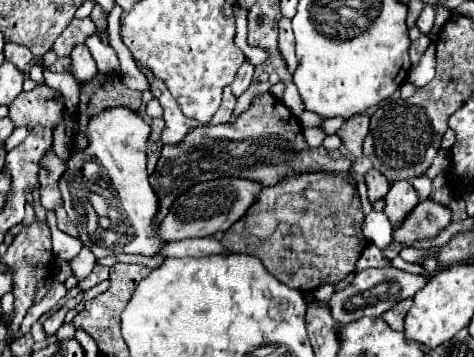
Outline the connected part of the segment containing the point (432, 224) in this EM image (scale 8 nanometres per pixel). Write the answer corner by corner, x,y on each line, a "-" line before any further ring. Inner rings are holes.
423,200
405,218
405,222
397,230
393,230
393,240
415,242
415,240
433,238
449,222
451,222
449,208
445,208
433,200

